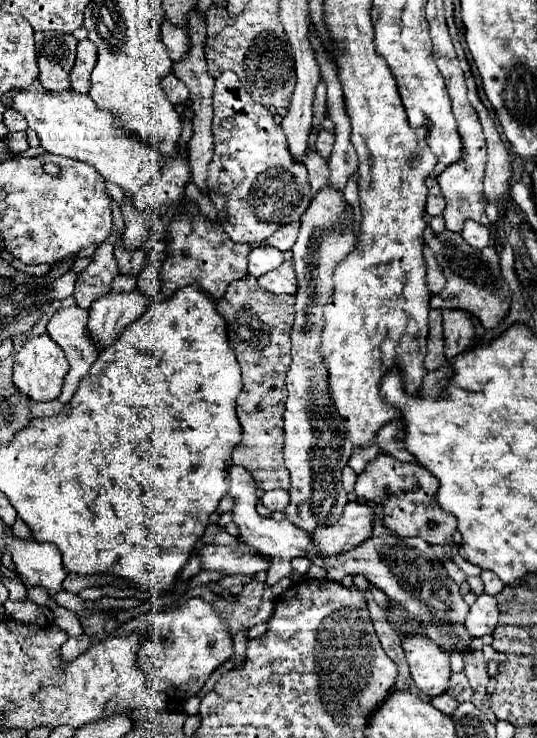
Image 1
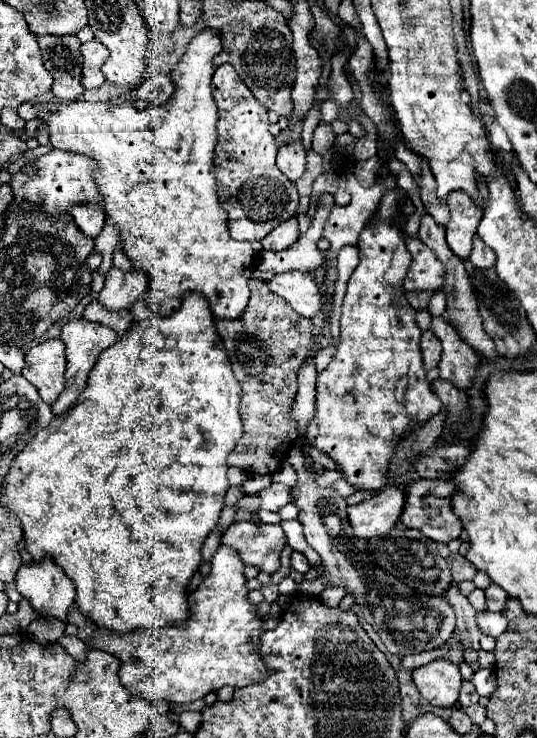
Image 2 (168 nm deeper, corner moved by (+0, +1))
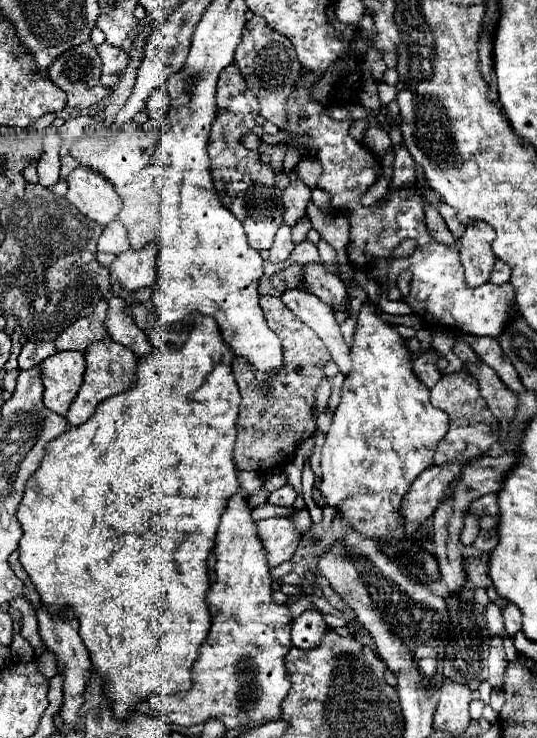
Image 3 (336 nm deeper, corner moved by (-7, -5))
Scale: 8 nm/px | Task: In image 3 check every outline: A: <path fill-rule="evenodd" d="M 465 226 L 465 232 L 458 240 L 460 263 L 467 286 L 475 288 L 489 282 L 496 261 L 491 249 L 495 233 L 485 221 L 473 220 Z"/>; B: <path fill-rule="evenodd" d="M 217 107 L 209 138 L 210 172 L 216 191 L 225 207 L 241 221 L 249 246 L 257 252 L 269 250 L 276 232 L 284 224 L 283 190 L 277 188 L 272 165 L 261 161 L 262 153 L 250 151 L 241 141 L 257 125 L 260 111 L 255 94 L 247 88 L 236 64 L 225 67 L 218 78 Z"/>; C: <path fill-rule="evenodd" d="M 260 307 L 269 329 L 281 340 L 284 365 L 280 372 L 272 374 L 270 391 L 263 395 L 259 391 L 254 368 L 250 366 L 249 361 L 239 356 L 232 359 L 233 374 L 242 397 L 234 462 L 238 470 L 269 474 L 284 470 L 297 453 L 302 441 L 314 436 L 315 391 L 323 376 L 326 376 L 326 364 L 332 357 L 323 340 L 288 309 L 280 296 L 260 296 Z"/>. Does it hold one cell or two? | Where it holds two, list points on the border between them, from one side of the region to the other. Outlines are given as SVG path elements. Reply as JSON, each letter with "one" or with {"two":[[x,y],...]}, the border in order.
{"A":"one","B":"one","C":"one"}

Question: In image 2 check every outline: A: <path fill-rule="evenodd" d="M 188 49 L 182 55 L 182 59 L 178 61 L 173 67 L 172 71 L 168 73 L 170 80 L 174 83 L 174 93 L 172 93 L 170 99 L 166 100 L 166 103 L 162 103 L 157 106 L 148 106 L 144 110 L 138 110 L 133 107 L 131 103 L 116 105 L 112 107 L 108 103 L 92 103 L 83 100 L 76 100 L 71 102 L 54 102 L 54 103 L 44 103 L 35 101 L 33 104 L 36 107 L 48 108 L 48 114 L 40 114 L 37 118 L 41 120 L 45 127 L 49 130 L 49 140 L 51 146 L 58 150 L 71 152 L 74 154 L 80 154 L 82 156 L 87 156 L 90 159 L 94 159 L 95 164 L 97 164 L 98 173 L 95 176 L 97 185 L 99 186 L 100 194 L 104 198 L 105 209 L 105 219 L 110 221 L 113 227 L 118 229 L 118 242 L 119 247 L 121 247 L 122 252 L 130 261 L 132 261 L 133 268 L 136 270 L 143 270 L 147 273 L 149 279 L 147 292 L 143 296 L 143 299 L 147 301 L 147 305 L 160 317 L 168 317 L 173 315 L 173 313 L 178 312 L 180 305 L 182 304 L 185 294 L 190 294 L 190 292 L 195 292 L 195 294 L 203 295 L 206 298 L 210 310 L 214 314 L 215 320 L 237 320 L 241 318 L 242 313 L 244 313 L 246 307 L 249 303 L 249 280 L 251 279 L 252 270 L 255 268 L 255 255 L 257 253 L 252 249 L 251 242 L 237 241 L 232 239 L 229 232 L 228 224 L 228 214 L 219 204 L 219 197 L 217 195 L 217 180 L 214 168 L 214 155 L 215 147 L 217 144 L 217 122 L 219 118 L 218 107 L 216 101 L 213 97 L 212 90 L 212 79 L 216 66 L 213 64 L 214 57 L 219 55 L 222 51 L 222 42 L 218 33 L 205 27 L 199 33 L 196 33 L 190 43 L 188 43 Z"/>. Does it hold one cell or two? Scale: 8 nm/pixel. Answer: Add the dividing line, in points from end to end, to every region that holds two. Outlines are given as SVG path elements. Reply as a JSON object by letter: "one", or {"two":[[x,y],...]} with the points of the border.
{"A":"one"}

